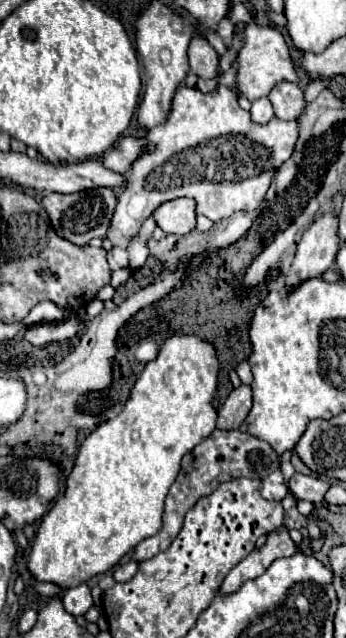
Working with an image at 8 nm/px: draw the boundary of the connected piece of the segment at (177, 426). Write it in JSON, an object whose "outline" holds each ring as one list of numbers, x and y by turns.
{"outline":[[171,335,169,339,165,339,159,347,159,355,157,359,149,361,145,365,145,369,137,375,137,381,131,389,131,395,123,407,123,411,115,417,115,419,109,419,107,423,99,425,81,445,79,449,79,455,75,459,75,467,71,471,71,475,67,477,67,487,65,487,65,493,57,497,57,501,53,503,53,509,47,511,47,517,41,519,41,525,37,529,37,535,33,539,33,547,29,549,29,571,35,575,37,581,51,581,55,585,59,585,61,589,67,589,67,587,75,587,79,583,85,583,89,581,93,575,99,575,99,573,105,573,109,569,113,569,119,559,129,553,137,543,141,543,143,539,155,535,161,527,161,517,163,517,163,501,169,493,169,487,173,485,175,477,179,475,179,469,181,469,181,459,185,453,189,453,195,445,199,445,205,437,209,437,215,429,215,421,217,421,217,411,213,407,213,393,217,389,217,375,219,375,219,361,217,361,217,355,215,355,215,349,211,343,195,337,195,335]]}

